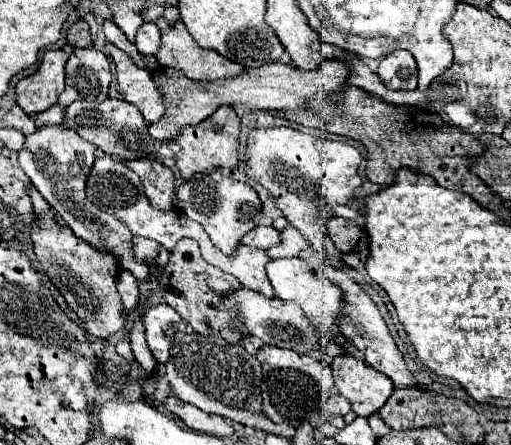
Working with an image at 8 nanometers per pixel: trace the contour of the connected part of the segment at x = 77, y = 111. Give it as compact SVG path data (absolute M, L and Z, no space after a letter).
M105 99L103 103L91 101L75 101L65 109L65 127L75 129L85 141L103 149L109 155L117 155L125 159L143 159L153 151L153 139L147 131L147 123L141 111L123 99Z

